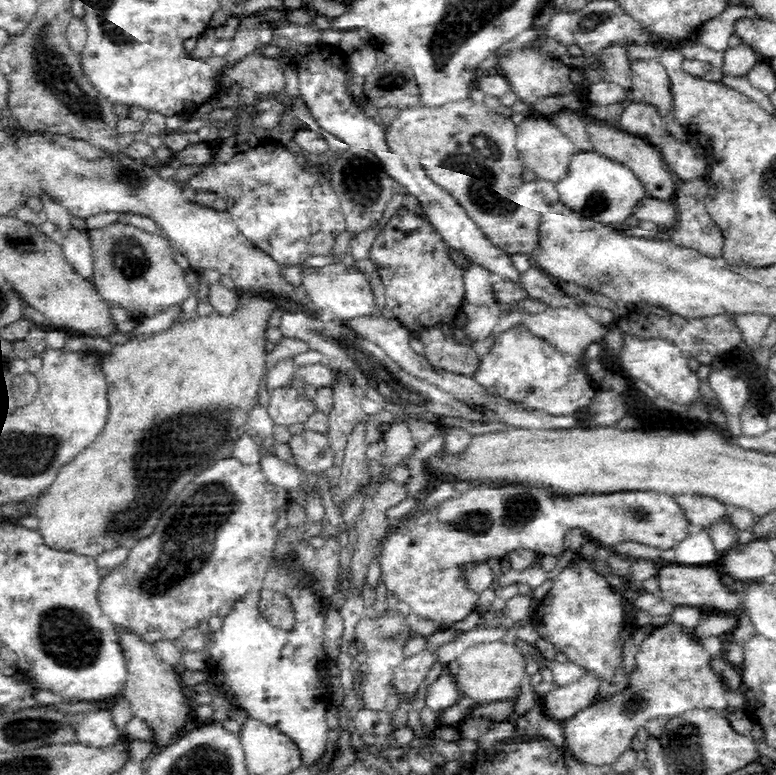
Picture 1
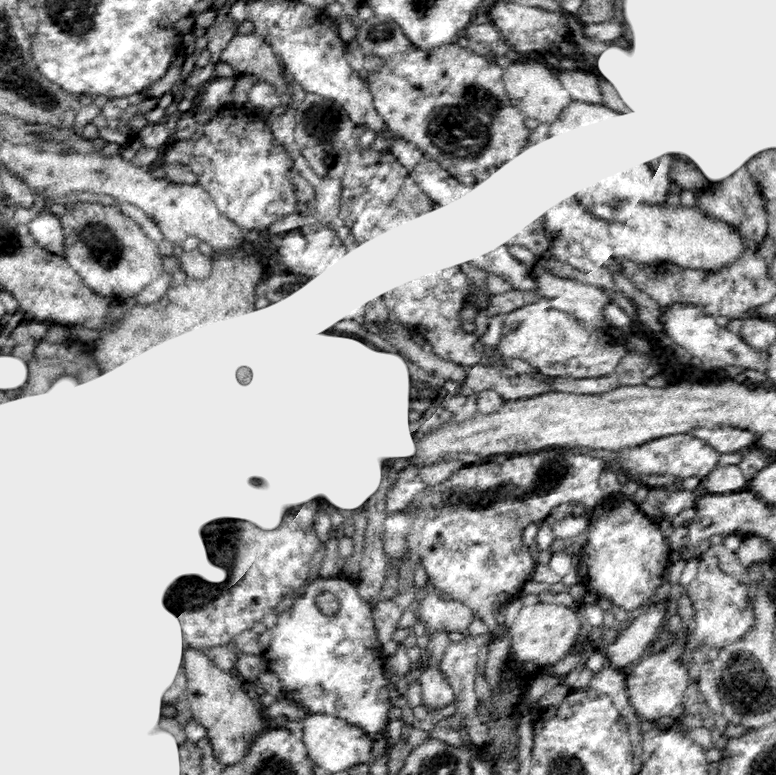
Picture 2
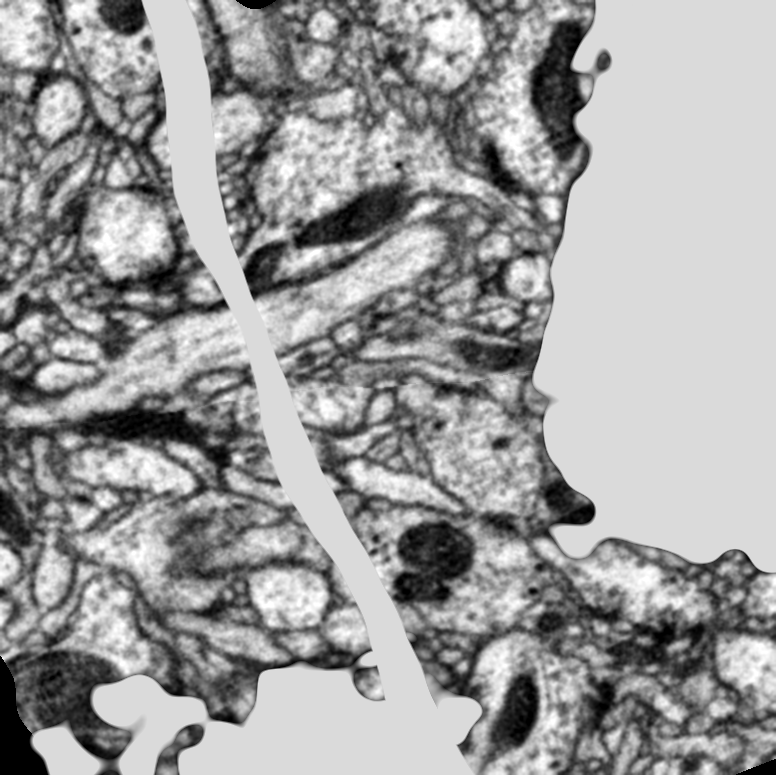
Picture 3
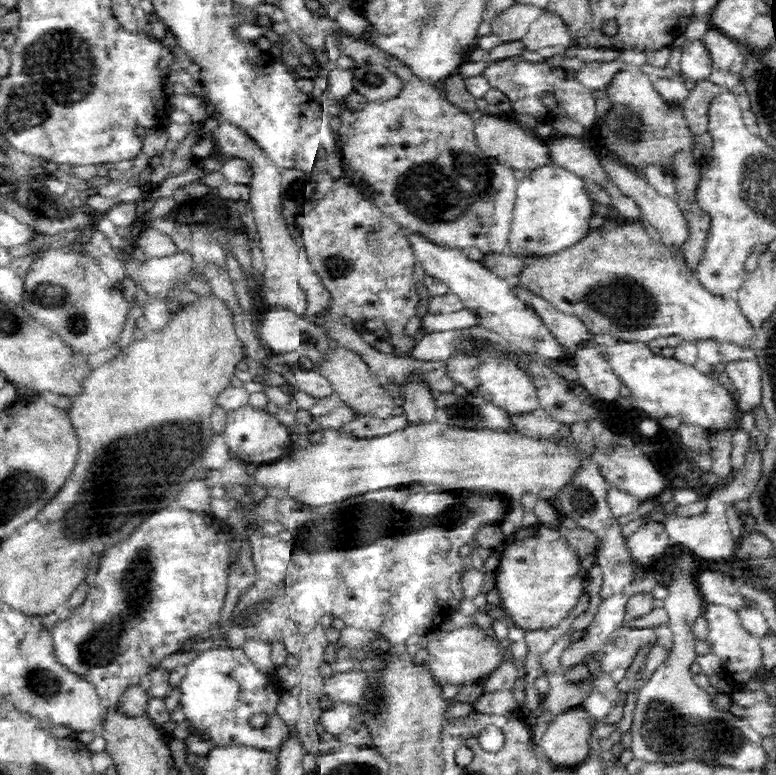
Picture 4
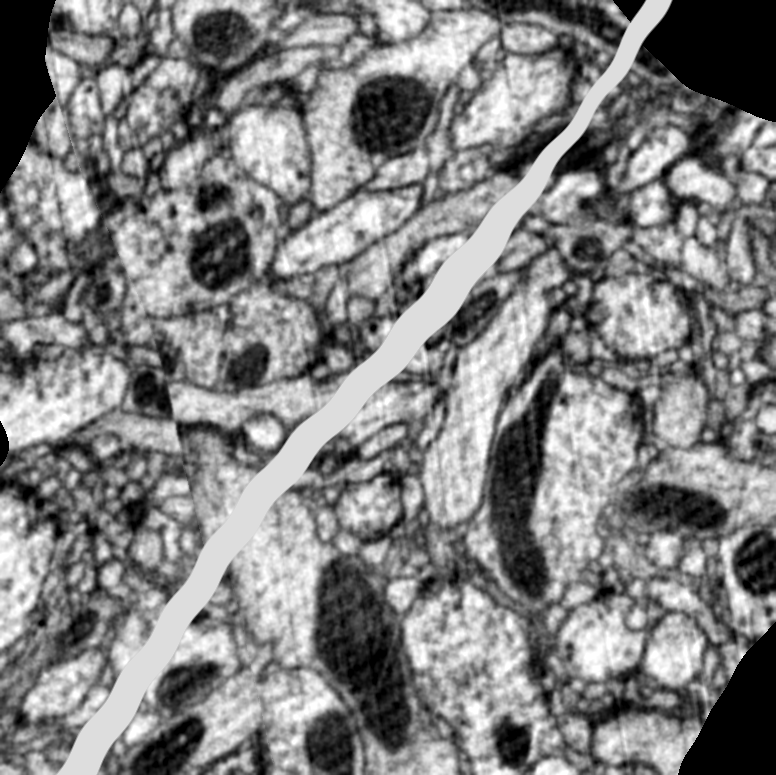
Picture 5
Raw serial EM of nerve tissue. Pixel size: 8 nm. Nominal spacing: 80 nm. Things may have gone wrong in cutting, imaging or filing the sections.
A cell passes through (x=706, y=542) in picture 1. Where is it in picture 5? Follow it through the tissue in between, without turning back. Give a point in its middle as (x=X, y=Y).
(x=655, y=203)

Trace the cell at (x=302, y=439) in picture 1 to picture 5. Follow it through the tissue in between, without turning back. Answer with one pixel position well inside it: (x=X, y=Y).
(x=412, y=491)

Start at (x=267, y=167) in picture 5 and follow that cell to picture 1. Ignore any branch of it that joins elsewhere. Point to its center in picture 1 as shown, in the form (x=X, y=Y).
(x=602, y=192)

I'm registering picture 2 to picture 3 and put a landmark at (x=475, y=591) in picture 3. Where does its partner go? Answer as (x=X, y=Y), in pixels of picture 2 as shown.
(x=439, y=81)

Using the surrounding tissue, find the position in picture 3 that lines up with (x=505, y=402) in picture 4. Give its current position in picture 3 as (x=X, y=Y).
(x=239, y=392)

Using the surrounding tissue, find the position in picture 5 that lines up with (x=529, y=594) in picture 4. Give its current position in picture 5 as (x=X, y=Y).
(x=654, y=333)

